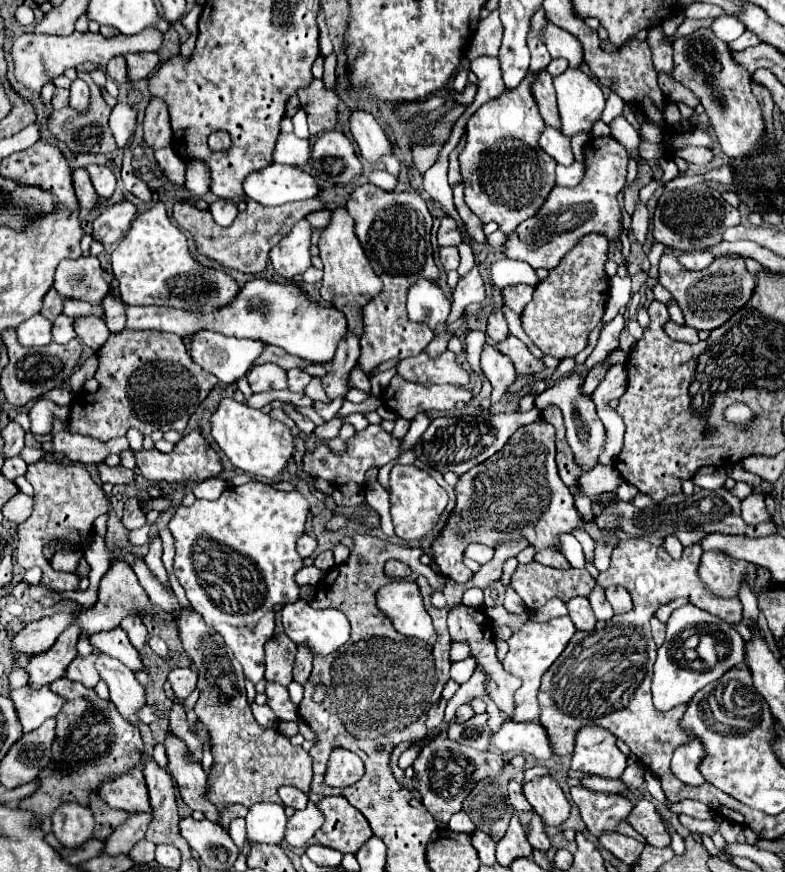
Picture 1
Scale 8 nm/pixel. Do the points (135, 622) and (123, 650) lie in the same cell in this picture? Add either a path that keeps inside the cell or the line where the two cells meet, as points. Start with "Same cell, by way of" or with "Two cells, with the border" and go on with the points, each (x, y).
Two cells, with the border (120, 626), (126, 631), (126, 636), (129, 636), (131, 645), (135, 646), (135, 649), (138, 651), (139, 657), (142, 659)

